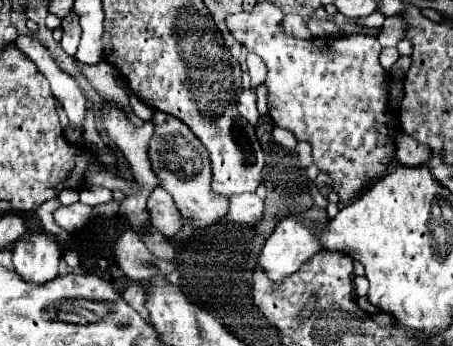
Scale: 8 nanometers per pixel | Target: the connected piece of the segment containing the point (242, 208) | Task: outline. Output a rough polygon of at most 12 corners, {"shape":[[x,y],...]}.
{"shape":[[258,194],[230,198],[228,220],[256,224],[264,216]]}

